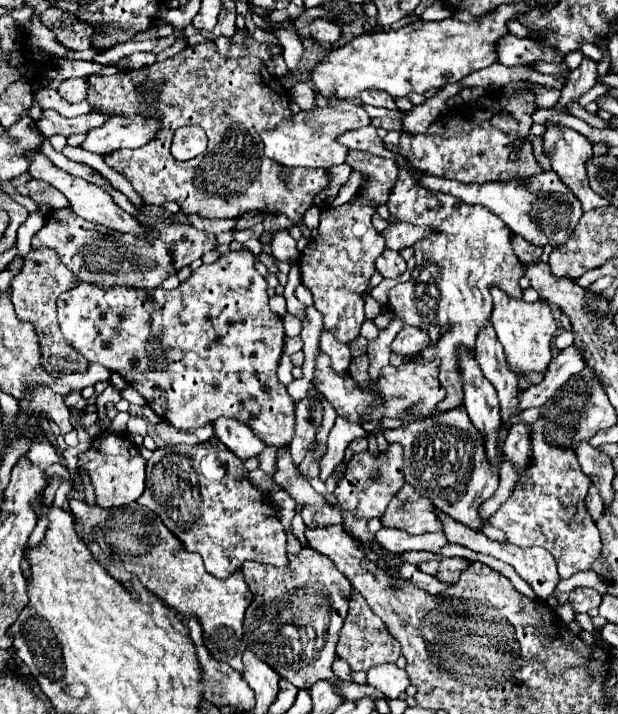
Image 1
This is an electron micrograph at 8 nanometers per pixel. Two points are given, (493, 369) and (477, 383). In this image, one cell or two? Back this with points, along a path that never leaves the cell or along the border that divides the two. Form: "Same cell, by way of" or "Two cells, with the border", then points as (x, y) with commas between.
Two cells, with the border (475, 354), (475, 358), (482, 368), (482, 373), (492, 383), (498, 394), (501, 416), (504, 419)

